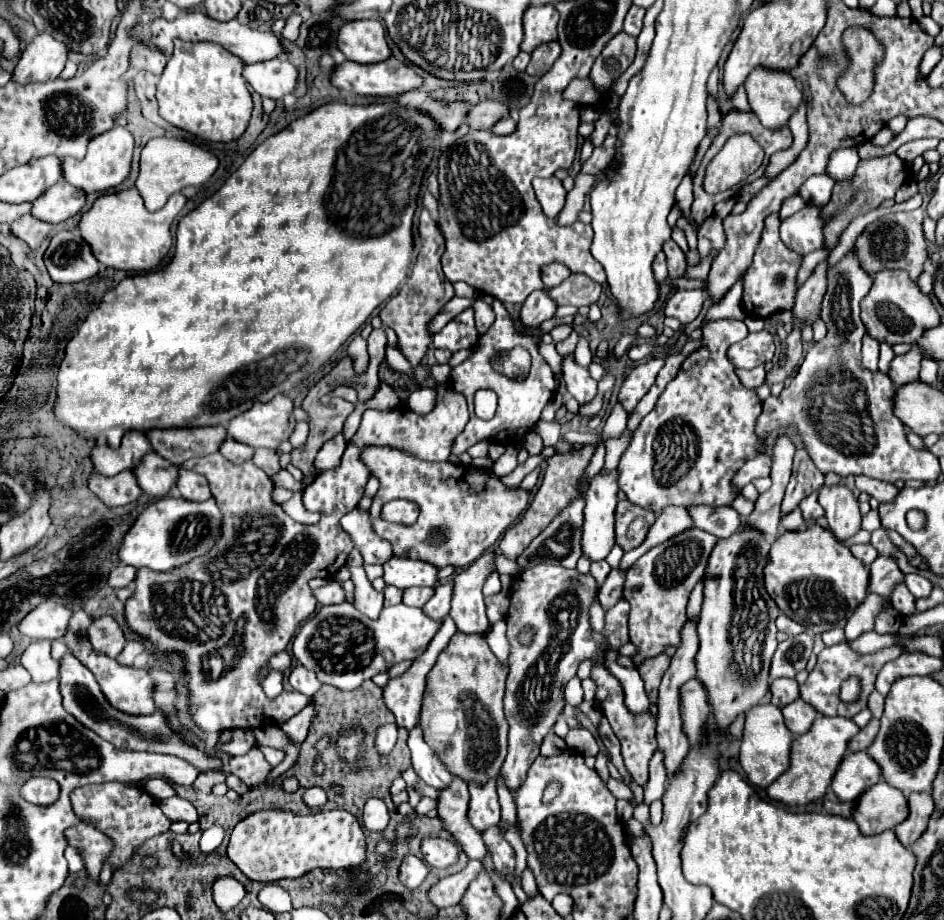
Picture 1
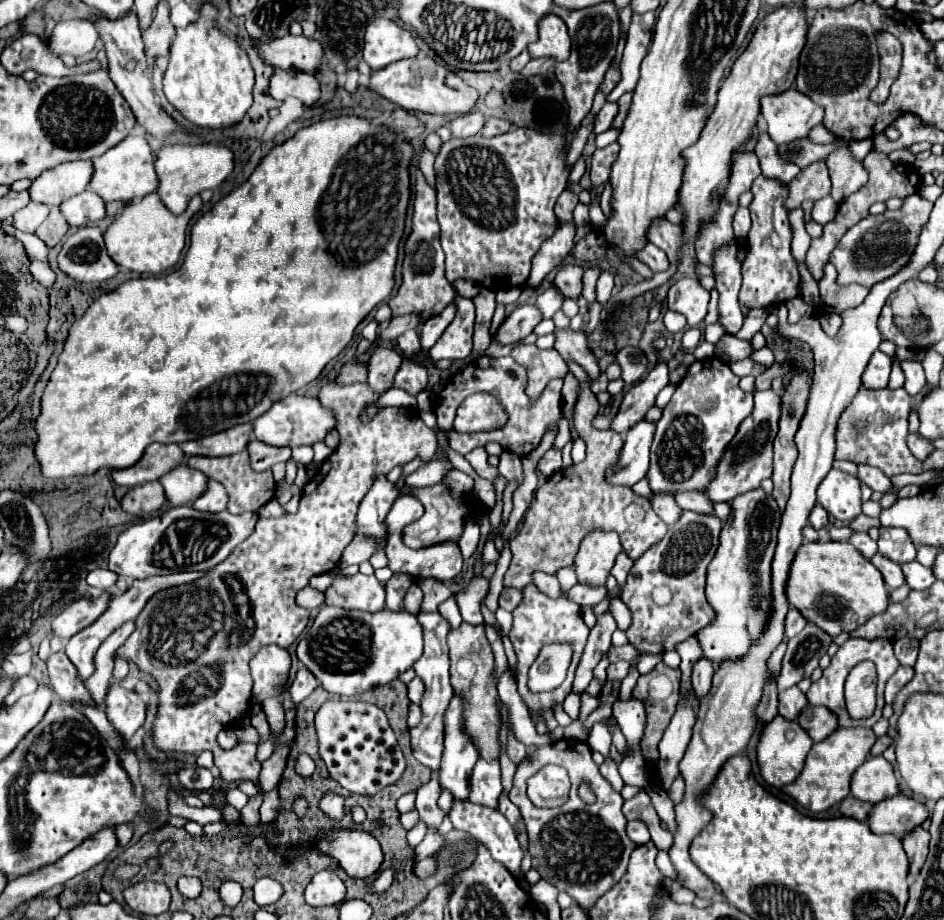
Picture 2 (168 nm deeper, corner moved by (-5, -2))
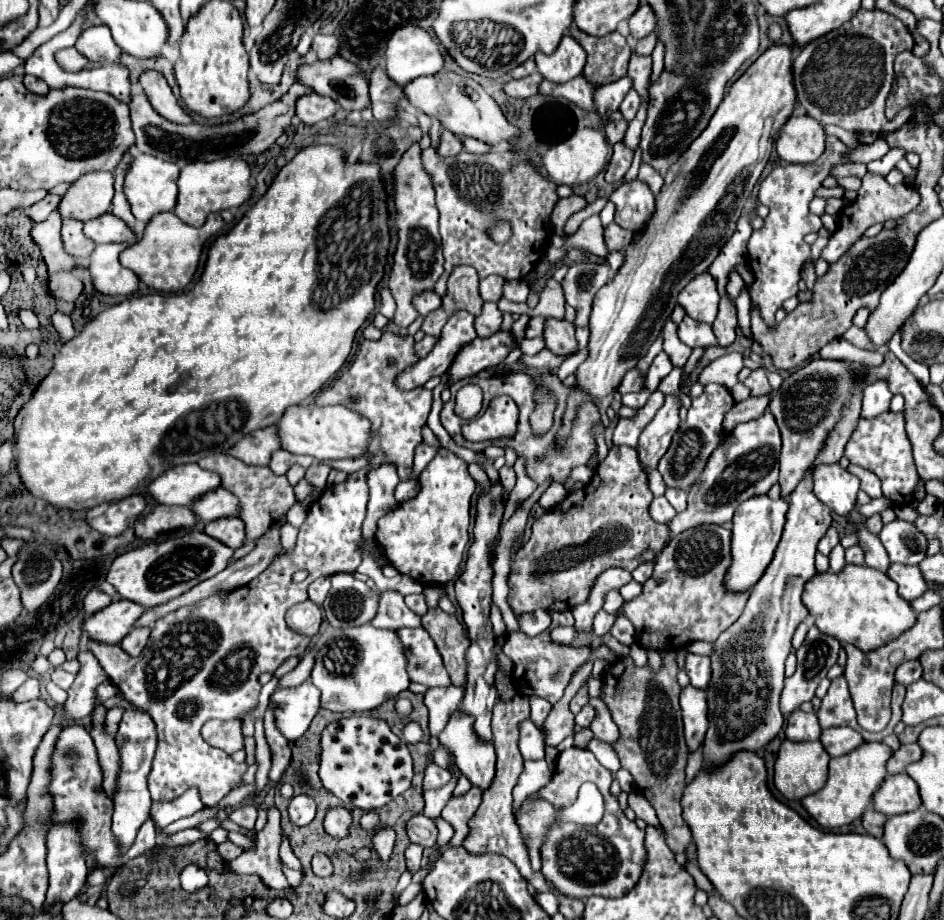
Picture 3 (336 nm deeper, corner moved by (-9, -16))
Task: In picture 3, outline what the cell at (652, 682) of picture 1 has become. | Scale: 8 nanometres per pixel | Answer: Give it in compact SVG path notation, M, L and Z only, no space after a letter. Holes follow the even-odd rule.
M660 652L662 668L650 670L648 666L634 666L630 656L624 656L610 664L604 672L604 684L600 698L610 708L620 736L612 744L620 764L634 778L640 794L652 804L660 824L668 832L668 846L672 852L686 852L692 842L692 832L682 818L680 798L686 786L686 758L688 746L684 744L684 724L680 716L680 684L676 680L680 668L676 664L676 652Z

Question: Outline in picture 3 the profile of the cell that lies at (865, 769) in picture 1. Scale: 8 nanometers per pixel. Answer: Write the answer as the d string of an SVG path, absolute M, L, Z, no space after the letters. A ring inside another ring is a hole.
M904 772L896 776L886 776L882 788L874 794L874 808L886 816L912 812L920 808L920 804L922 800L918 794L918 786Z

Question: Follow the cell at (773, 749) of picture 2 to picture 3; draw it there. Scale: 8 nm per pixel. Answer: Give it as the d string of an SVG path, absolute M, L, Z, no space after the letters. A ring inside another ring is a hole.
M784 740L774 764L774 784L780 790L780 794L788 800L802 800L804 796L810 796L818 792L828 778L828 762L830 756L818 742L790 742Z

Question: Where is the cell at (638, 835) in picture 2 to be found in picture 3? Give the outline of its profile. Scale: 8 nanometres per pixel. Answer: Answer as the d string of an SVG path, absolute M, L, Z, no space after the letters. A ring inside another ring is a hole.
M634 790L628 794L628 806L634 810L637 818L646 820L647 825L661 826L654 808L650 806L650 802L640 792Z

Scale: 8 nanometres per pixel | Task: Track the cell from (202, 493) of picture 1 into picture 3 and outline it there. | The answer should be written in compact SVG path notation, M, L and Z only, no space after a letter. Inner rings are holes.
M220 518L220 520L212 520L204 526L204 532L216 540L220 540L222 544L228 544L228 548L240 548L246 540L246 532L244 532L244 522L240 518Z

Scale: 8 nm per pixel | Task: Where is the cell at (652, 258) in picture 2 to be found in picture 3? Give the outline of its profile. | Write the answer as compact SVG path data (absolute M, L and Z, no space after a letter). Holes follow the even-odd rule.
M612 222L604 228L604 240L606 240L608 250L624 250L632 240L632 232L628 232L628 230L620 228L616 222Z

